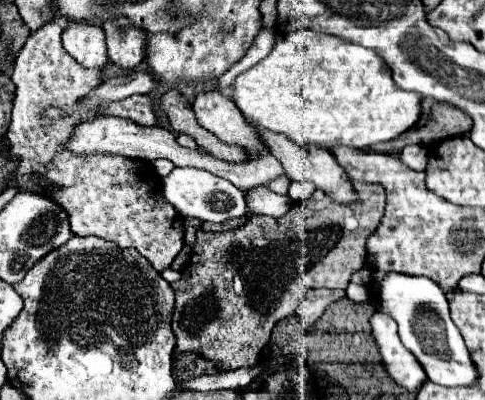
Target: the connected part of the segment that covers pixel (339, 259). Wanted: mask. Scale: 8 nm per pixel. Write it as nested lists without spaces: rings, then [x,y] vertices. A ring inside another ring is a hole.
[[[351,181],[353,183],[353,189],[357,191],[357,199],[353,203],[337,203],[331,195],[327,195],[325,191],[317,189],[307,201],[303,203],[291,203],[291,209],[275,219],[275,217],[253,217],[249,219],[245,225],[237,227],[235,231],[225,231],[225,233],[207,233],[207,231],[197,231],[197,241],[193,243],[193,259],[189,263],[189,267],[183,271],[183,277],[181,281],[177,283],[171,283],[173,291],[175,291],[175,313],[173,313],[173,333],[177,337],[177,347],[175,347],[175,355],[181,355],[183,351],[195,351],[199,355],[203,355],[205,359],[209,361],[215,361],[215,365],[219,365],[223,371],[227,369],[237,369],[237,367],[253,367],[257,361],[259,361],[259,353],[261,349],[269,343],[269,337],[271,337],[271,331],[273,327],[277,325],[277,321],[289,317],[295,313],[299,301],[305,297],[305,293],[313,287],[329,287],[329,289],[347,289],[349,281],[351,281],[351,275],[355,271],[359,271],[363,265],[365,265],[365,241],[367,237],[371,235],[371,231],[377,229],[381,217],[383,217],[383,211],[385,211],[385,189],[379,185],[379,183],[365,183],[365,181]],[[235,277],[241,279],[241,283],[245,285],[243,293],[237,295],[237,291],[233,289],[235,285]]]

